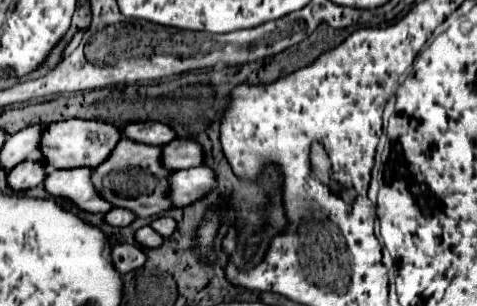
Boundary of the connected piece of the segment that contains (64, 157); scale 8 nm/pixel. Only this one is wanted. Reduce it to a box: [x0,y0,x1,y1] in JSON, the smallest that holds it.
[39,120,121,170]

